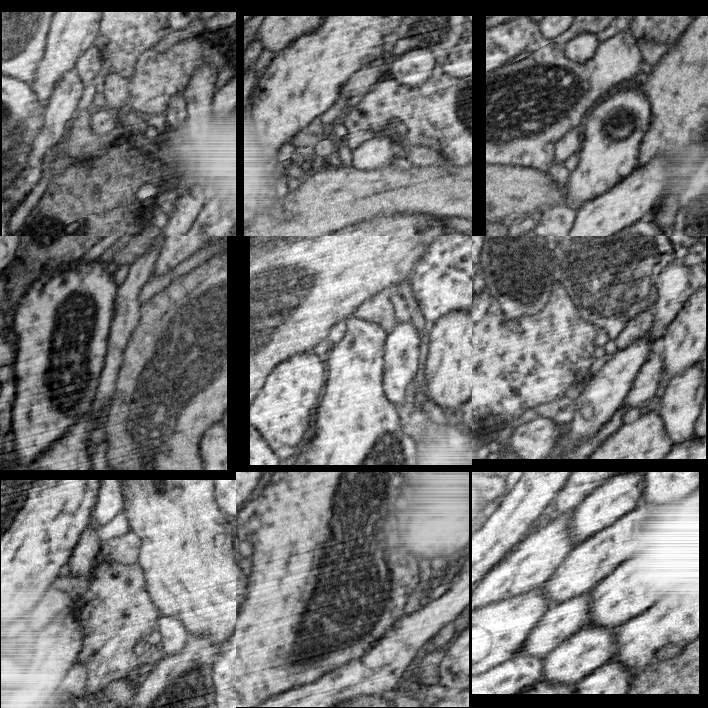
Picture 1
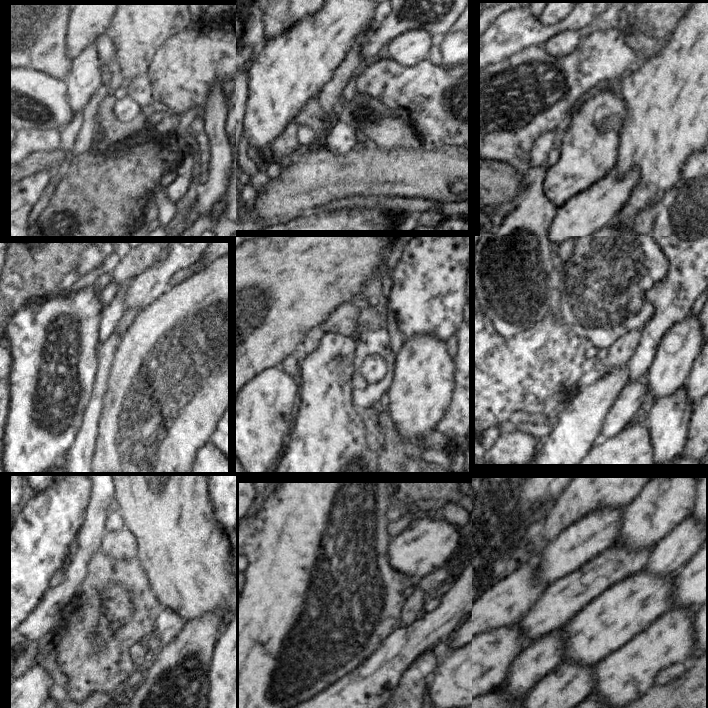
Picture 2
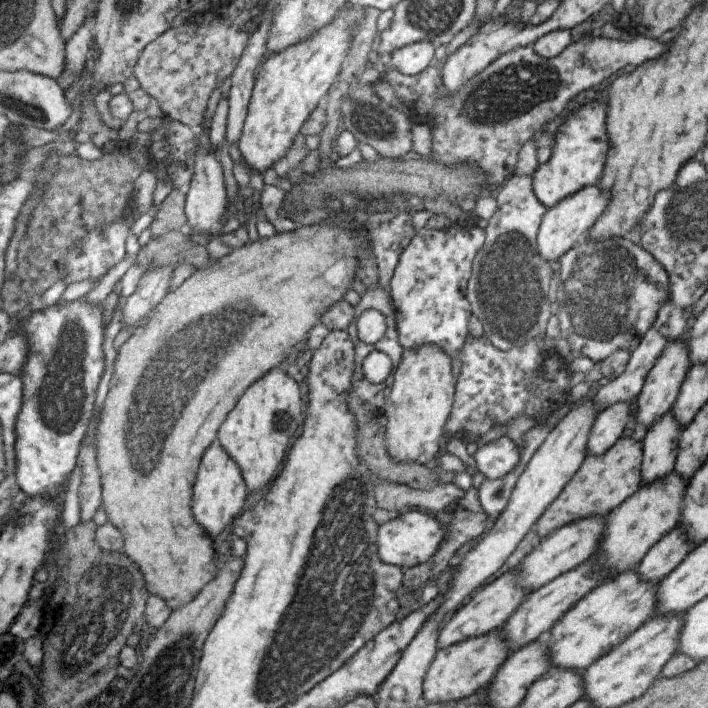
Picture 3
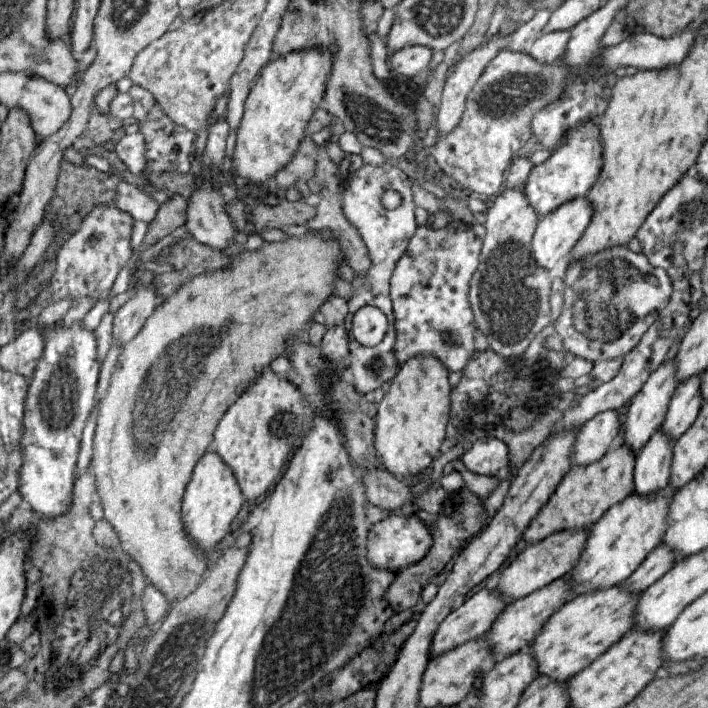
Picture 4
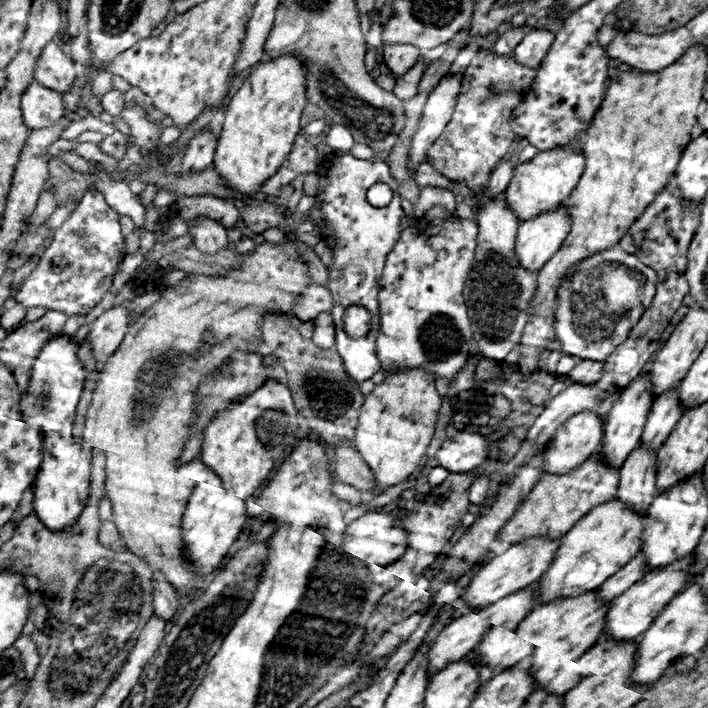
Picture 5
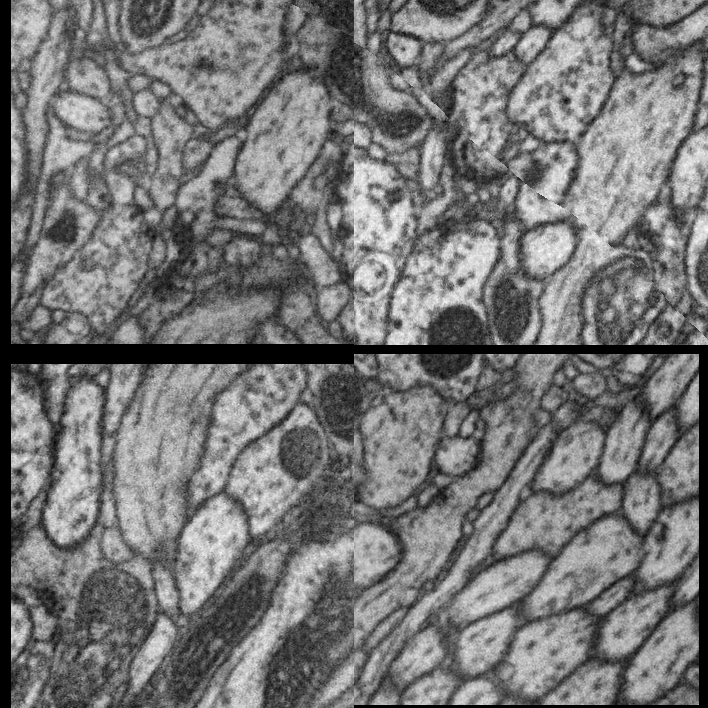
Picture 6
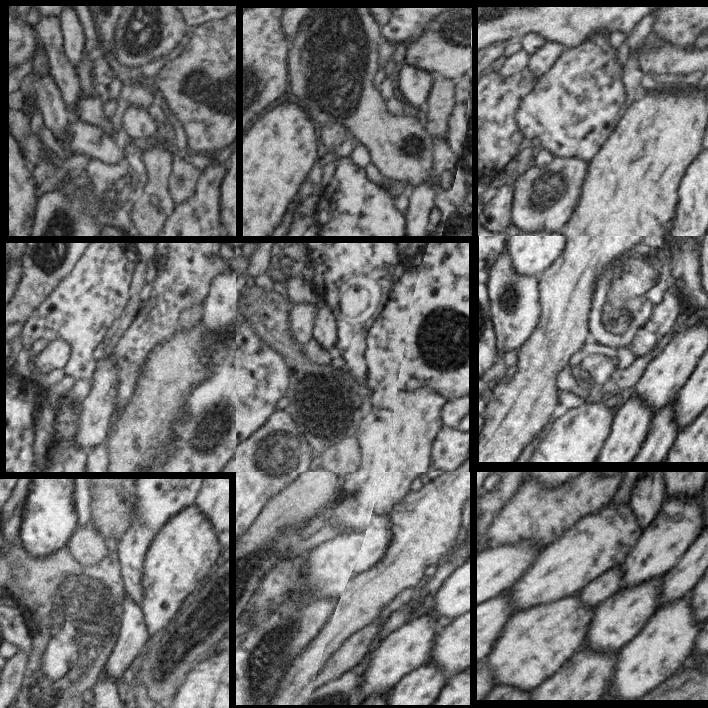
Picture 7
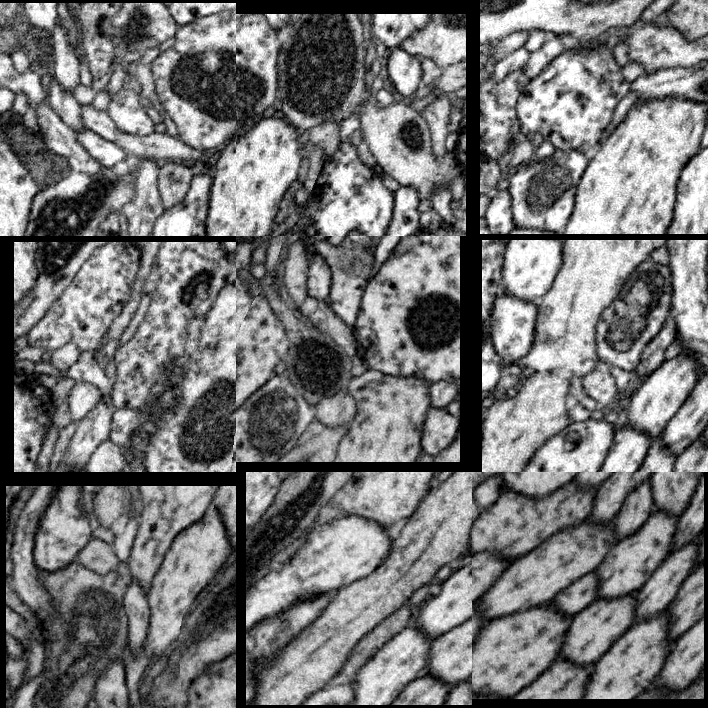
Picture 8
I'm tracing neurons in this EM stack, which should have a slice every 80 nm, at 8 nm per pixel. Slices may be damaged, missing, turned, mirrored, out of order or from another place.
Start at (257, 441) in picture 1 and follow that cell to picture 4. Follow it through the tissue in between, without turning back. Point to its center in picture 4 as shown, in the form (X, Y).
(213, 498)

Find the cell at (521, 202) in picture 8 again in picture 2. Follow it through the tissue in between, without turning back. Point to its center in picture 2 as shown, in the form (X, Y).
(590, 148)

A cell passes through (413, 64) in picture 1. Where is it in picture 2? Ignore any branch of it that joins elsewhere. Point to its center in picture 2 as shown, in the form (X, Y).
(411, 47)

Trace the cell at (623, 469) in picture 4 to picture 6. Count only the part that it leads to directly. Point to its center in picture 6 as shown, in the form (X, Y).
(544, 521)

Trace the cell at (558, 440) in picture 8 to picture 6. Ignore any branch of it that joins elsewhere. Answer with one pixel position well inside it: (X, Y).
(575, 453)

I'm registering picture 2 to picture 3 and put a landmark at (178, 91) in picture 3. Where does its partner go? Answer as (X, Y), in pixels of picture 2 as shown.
(188, 95)

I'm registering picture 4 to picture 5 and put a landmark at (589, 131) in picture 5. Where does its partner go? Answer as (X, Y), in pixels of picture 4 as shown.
(599, 135)

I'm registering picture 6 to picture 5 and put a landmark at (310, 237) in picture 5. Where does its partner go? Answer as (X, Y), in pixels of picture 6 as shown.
(338, 236)

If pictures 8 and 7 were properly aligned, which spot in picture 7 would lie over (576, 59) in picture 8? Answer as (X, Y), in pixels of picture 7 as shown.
(572, 68)

